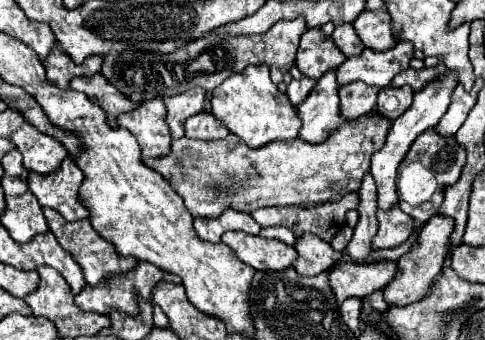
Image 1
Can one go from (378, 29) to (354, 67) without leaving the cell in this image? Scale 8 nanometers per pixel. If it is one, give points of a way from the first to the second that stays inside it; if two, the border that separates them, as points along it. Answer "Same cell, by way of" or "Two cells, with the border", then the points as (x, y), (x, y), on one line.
Two cells, with the border (365, 48), (371, 48), (372, 50), (383, 52), (384, 50), (389, 50), (390, 48), (393, 48), (397, 44), (398, 40)

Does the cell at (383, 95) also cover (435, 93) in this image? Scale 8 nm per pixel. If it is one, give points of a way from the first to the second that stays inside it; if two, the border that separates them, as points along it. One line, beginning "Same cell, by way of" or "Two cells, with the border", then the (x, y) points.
Two cells, with the border (392, 121), (402, 116), (402, 114), (404, 114), (404, 112), (406, 112), (406, 110), (412, 105), (415, 91)

